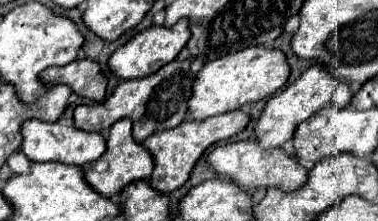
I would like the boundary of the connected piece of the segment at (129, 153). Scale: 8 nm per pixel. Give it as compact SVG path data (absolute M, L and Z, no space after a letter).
M125 117L125 119L119 119L113 127L111 127L111 133L107 137L107 153L93 161L91 167L87 165L85 167L85 177L89 181L89 185L95 187L95 191L103 193L105 197L117 197L125 185L129 185L131 181L137 181L137 179L149 179L151 173L153 173L153 155L133 139L131 135L131 119Z

